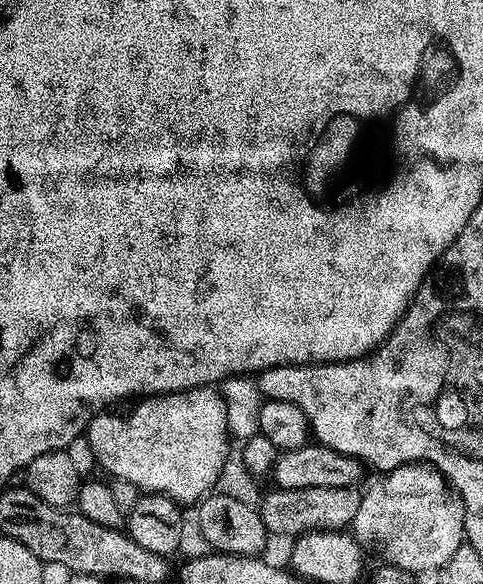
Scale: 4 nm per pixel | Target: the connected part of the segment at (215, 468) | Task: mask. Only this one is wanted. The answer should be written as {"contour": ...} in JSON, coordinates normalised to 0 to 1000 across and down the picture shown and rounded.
{"contour":[[[441,663],[391,664],[379,671],[344,671],[335,678],[306,678],[284,687],[286,692],[271,702],[263,712],[228,712],[230,709],[205,709],[188,719],[174,741],[176,750],[190,764],[190,776],[201,788],[205,803],[230,808],[226,813],[238,822],[255,822],[257,825],[273,825],[273,832],[282,832],[296,844],[325,846],[344,849],[348,854],[366,860],[371,865],[400,865],[404,860],[416,858],[418,851],[445,841],[458,805],[464,803],[464,791],[472,786],[480,772],[480,748],[472,736],[472,716],[464,702],[464,688],[460,687],[458,670],[445,668]]]}

